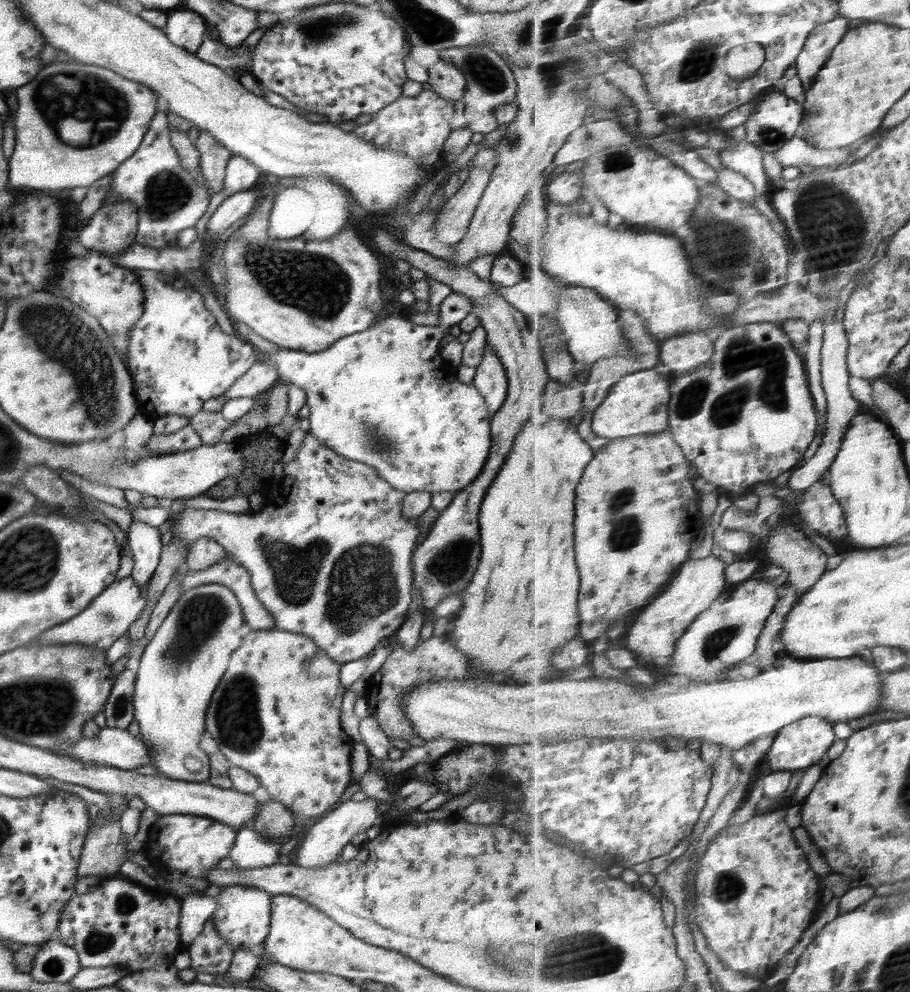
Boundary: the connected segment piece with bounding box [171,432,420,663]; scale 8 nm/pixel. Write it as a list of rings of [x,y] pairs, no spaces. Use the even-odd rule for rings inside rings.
[[[309,432],[306,434],[296,456],[290,462],[283,465],[285,487],[281,489],[284,494],[280,500],[273,502],[267,500],[266,504],[262,507],[261,511],[248,512],[244,514],[232,514],[222,510],[204,510],[200,508],[186,508],[183,512],[178,513],[172,518],[176,519],[176,526],[171,528],[172,537],[184,539],[186,548],[190,549],[196,539],[200,537],[212,538],[218,542],[228,554],[232,554],[233,561],[240,566],[244,566],[248,570],[250,583],[254,588],[254,594],[260,601],[260,604],[272,614],[274,622],[276,622],[276,629],[284,631],[294,631],[295,633],[302,633],[308,635],[316,643],[316,646],[324,650],[328,657],[334,662],[345,663],[352,660],[358,660],[370,654],[376,644],[382,638],[393,639],[395,632],[400,628],[400,625],[405,621],[408,616],[408,609],[412,603],[412,592],[414,584],[414,572],[412,571],[412,554],[416,550],[416,540],[420,534],[418,527],[418,518],[416,517],[402,517],[402,505],[404,497],[407,495],[405,492],[394,489],[388,481],[376,474],[376,469],[373,466],[368,466],[364,462],[358,462],[344,458],[336,454],[335,450],[328,448],[319,442]]]

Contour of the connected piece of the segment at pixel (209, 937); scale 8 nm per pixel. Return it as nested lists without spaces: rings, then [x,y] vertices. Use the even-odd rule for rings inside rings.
[[[207,922],[202,932],[185,949],[190,954],[191,967],[197,973],[208,972],[213,975],[228,972],[234,955],[232,946],[218,934],[212,922]]]

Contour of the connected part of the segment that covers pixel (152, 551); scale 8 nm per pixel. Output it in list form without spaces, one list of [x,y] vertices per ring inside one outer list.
[[[132,518],[126,549],[133,556],[132,578],[140,588],[151,579],[162,552],[162,533],[146,522]]]

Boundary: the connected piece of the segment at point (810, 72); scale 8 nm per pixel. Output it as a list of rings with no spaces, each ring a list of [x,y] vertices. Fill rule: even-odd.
[[[840,15],[832,22],[820,25],[812,33],[796,64],[798,75],[802,77],[807,91],[814,88],[816,76],[822,72],[835,48],[850,30],[850,18]]]

